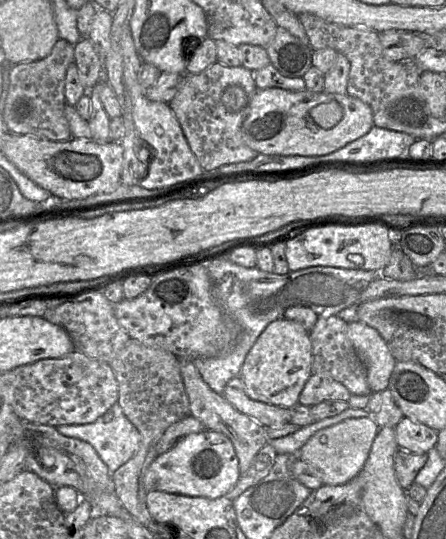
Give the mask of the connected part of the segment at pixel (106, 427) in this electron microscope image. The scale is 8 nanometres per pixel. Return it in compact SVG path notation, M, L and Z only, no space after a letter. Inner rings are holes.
M116 402L95 422L81 425L60 425L57 431L67 437L77 438L88 442L96 450L101 460L106 464L110 473L126 463L138 451L141 435L138 429L125 416L121 406Z

